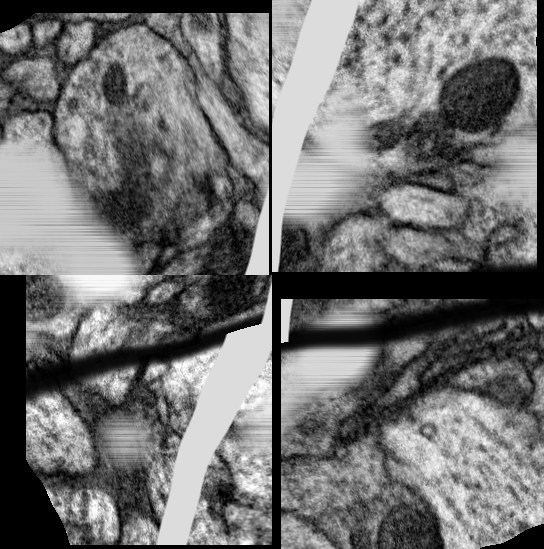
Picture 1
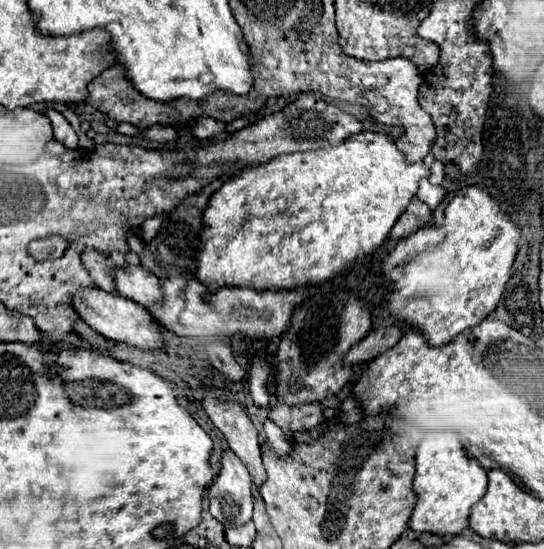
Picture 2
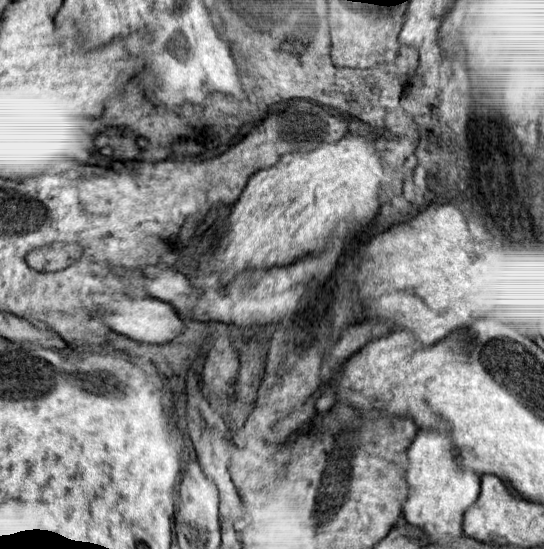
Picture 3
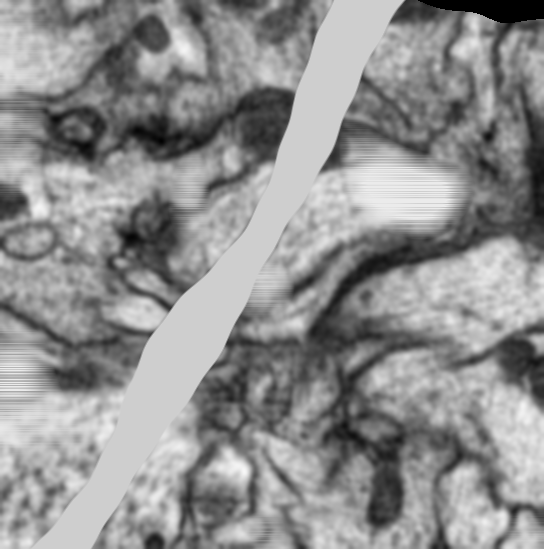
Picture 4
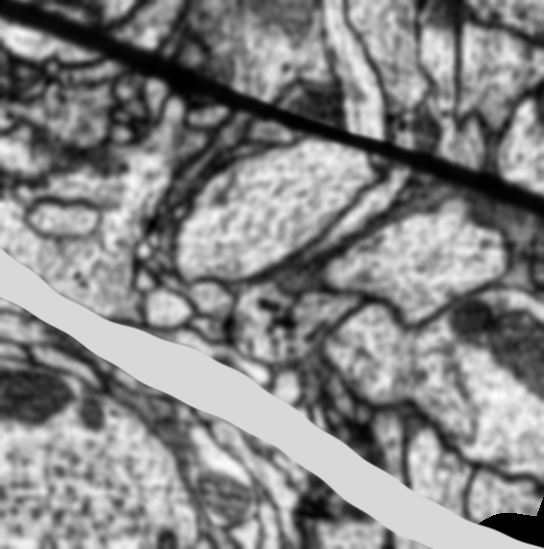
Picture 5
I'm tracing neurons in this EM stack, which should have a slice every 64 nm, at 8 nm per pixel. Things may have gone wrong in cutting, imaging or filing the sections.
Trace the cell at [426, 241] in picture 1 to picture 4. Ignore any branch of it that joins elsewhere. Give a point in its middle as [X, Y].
[146, 280]

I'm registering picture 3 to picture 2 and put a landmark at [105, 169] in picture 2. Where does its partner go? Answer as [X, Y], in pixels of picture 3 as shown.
[122, 186]

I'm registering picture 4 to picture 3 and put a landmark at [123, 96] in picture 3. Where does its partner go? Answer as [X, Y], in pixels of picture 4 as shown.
[87, 80]

